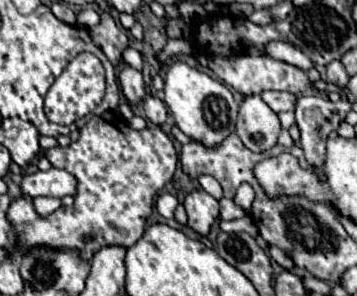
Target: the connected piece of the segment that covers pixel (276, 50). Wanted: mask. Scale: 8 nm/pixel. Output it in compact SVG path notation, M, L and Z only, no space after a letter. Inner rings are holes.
M271 42L271 44L267 44L267 54L269 54L271 58L283 60L283 62L287 62L287 64L299 66L303 72L307 72L309 68L313 68L313 62L311 62L301 50L297 50L297 48L291 46L291 44L285 44L285 42Z

